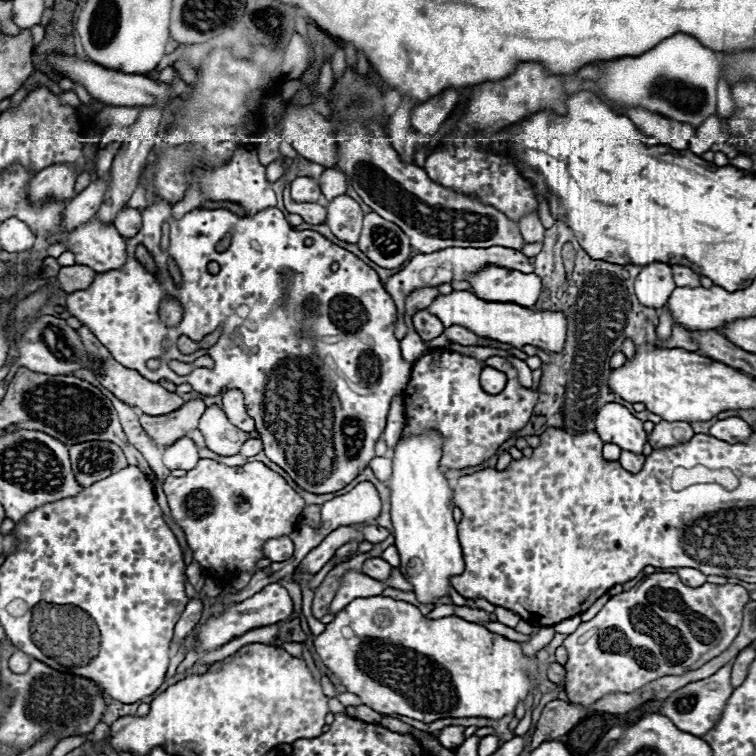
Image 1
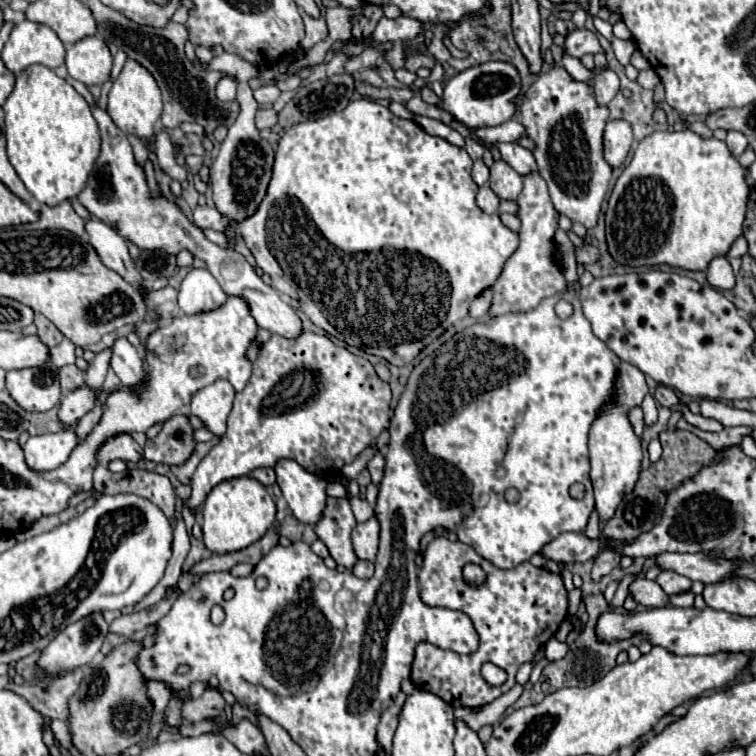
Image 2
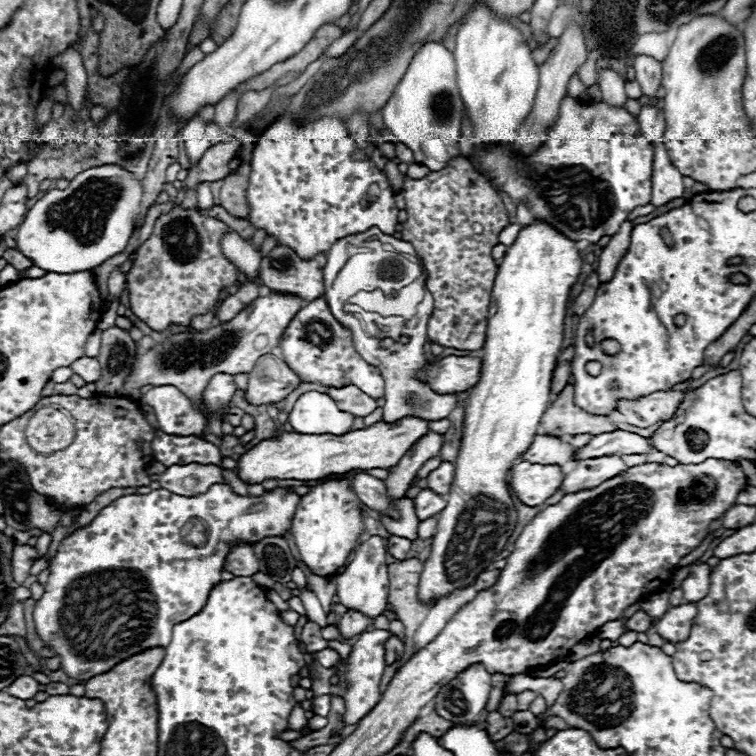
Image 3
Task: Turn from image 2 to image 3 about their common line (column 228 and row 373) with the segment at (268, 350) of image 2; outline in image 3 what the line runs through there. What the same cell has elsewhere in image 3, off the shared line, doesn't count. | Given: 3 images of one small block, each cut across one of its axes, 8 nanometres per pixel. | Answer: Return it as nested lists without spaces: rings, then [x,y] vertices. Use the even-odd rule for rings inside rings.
[[[446,356],[446,358],[440,358],[436,362],[430,362],[424,370],[418,370],[416,376],[422,382],[428,382],[430,388],[438,394],[458,394],[458,392],[464,392],[464,390],[472,388],[478,382],[478,378],[480,378],[480,358]]]

